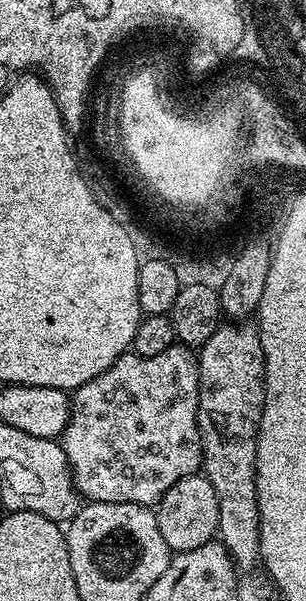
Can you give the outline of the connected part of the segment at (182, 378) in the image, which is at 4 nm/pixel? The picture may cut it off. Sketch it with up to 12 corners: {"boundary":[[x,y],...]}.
{"boundary":[[122,353],[60,444],[87,502],[202,468],[198,358]]}

